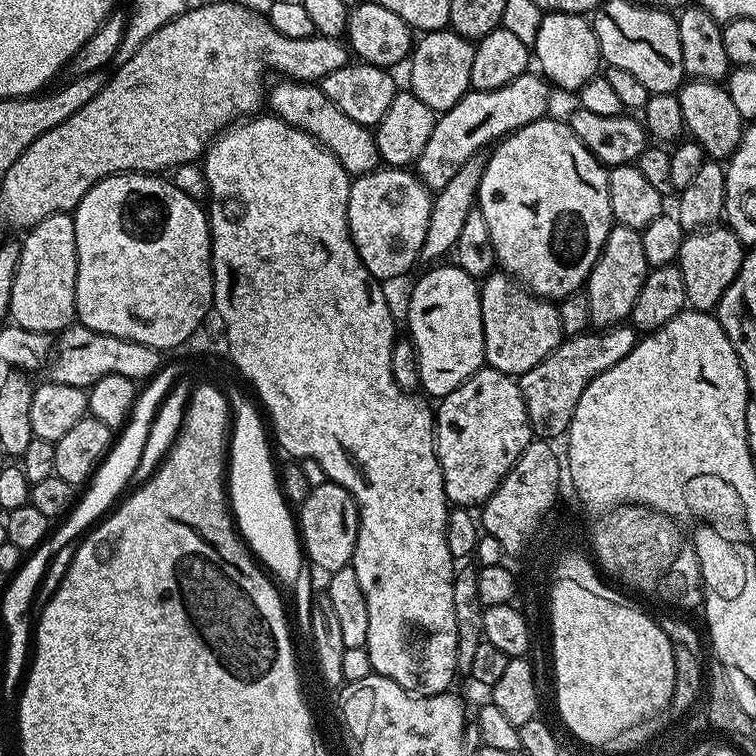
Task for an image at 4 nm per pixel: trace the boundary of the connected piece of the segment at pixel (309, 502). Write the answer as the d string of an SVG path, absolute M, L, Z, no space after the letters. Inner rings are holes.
M325 482L315 485L298 508L298 535L303 551L324 572L340 572L352 562L356 540L360 537L358 509L345 488Z

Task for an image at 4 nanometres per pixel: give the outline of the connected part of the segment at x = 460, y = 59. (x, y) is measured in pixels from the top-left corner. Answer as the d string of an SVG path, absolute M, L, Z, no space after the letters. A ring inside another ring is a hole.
M451 30L428 32L415 41L410 53L412 64L412 95L418 97L434 114L450 111L467 95L472 71L477 71L476 51L473 41L456 35Z

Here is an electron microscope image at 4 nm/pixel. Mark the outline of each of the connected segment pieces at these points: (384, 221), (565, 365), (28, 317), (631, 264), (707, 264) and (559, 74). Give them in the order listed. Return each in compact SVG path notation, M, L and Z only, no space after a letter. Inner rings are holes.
M375 170L364 175L357 175L352 180L352 202L350 205L350 227L352 241L356 244L366 270L377 282L394 275L406 275L414 267L416 259L424 256L427 235L430 234L434 196L417 179L406 180L396 170Z
M616 326L601 332L604 333L594 338L579 337L576 342L578 351L574 348L564 349L564 346L553 349L538 366L518 378L520 390L528 403L529 419L537 433L550 438L565 431L566 434L572 424L570 420L578 404L577 400L589 380L624 359L638 339L636 329L631 326Z
M53 214L38 222L22 240L20 266L12 287L10 316L26 331L52 334L77 319L76 225L71 215Z
M616 226L613 227L610 236L613 241L620 240L620 248L617 254L610 253L611 251L607 253L610 268L604 270L602 268L593 269L586 284L586 295L593 325L616 326L627 321L632 315L632 307L642 290L644 279L648 277L650 271L648 259L642 250L640 232L637 229Z
M722 228L722 230L708 232L710 231L685 237L679 248L676 265L682 270L684 295L687 303L695 311L712 312L719 307L725 290L739 279L746 250L733 235L731 229Z
M548 12L541 15L540 29L536 31L534 41L534 56L540 59L539 71L545 77L548 75L560 88L583 90L597 79L601 71L602 57L596 29L584 20L587 19L583 15L571 12Z

